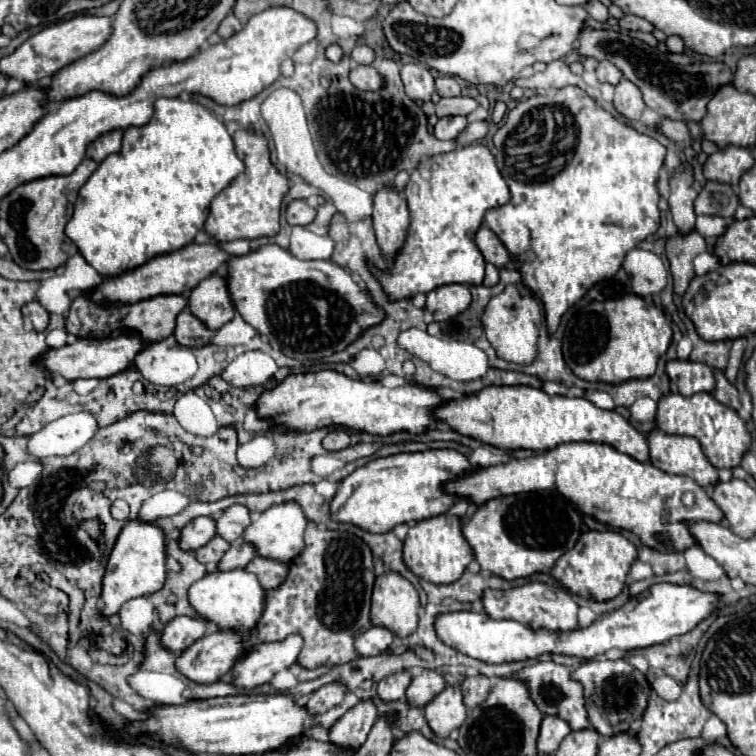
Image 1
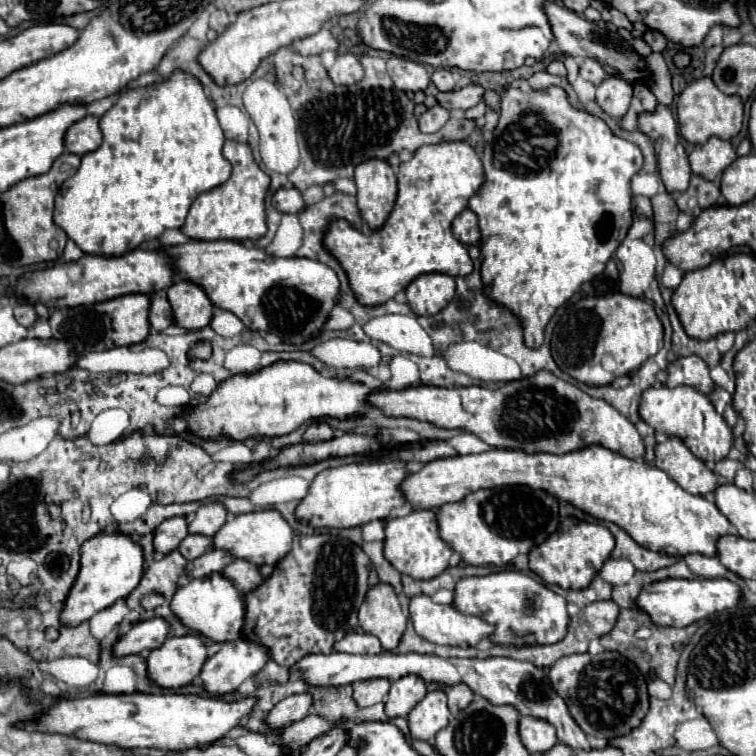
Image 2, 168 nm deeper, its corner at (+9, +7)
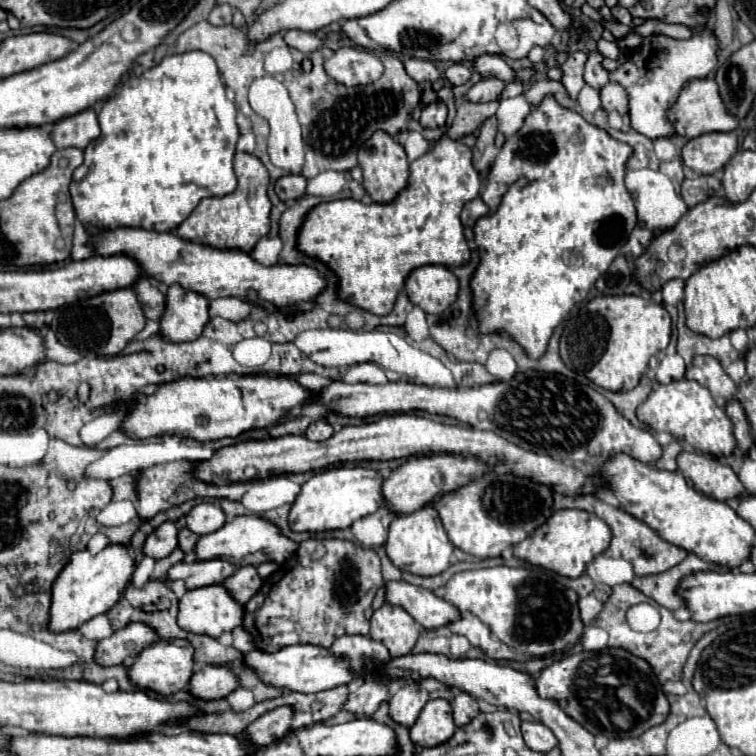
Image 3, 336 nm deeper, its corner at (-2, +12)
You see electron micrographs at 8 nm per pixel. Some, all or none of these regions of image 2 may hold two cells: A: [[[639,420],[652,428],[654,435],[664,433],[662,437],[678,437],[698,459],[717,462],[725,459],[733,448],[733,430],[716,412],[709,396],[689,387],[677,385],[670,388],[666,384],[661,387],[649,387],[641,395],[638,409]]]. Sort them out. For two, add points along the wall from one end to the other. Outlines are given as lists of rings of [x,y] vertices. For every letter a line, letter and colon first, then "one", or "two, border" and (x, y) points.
A: one

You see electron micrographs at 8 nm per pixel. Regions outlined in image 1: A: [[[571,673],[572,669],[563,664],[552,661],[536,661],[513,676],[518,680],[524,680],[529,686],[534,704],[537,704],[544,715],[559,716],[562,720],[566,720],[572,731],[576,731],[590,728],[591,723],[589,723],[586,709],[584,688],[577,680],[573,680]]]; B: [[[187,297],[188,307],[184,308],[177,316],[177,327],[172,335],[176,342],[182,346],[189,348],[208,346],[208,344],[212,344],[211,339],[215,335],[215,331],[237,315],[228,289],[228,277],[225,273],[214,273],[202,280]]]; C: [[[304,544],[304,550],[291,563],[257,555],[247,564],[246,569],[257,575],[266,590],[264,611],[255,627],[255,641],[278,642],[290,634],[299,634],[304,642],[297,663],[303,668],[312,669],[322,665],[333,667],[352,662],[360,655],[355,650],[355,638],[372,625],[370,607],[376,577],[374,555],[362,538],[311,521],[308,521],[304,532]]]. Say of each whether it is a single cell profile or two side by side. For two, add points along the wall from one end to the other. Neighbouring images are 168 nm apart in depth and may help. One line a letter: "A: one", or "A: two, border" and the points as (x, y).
A: one
B: two, border (188, 307), (194, 315), (214, 331)
C: two, border (289, 563), (288, 574), (284, 580), (279, 585), (266, 591)

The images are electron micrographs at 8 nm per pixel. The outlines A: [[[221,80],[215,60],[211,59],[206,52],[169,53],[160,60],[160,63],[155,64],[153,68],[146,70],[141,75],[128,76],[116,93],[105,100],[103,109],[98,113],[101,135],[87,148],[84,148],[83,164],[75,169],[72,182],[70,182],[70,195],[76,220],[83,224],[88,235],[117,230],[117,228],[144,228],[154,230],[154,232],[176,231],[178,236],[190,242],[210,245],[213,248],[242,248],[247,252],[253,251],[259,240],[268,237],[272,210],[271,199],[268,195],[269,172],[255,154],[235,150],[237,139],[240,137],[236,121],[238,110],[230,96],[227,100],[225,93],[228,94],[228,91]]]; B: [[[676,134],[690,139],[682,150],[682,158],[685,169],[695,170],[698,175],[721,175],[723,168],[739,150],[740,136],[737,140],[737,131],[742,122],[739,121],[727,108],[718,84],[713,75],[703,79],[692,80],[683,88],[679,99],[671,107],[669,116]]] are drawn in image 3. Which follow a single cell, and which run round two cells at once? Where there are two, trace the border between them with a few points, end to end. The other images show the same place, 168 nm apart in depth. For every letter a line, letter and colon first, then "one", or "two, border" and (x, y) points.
A: two, border (235, 150), (235, 189), (223, 195), (211, 194), (203, 197), (176, 230)
B: two, border (736, 132), (711, 131), (690, 139)

